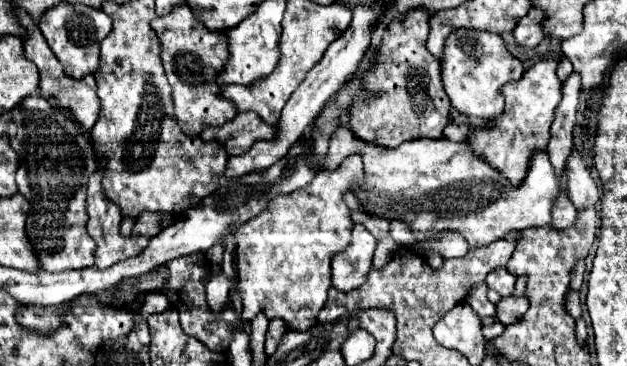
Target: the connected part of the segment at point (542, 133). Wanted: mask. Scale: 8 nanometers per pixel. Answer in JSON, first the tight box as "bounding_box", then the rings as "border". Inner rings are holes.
{"bounding_box":[469,60,561,186],"border":[[[543,60],[531,66],[521,80],[505,84],[501,88],[505,96],[505,112],[491,120],[487,130],[471,130],[469,144],[477,154],[481,154],[489,164],[493,164],[513,186],[521,184],[527,172],[527,160],[533,150],[547,150],[549,128],[553,122],[553,110],[561,102],[561,80],[557,76],[555,60]]]}

